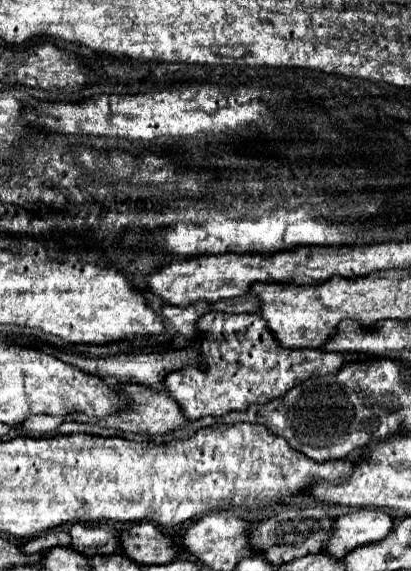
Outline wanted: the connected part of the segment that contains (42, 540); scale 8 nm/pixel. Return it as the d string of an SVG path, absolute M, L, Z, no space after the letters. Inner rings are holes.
M45 531L43 535L37 535L37 537L31 537L29 541L25 541L25 545L21 545L21 551L25 553L41 553L41 551L47 551L51 547L67 547L71 541L71 537L63 531Z

